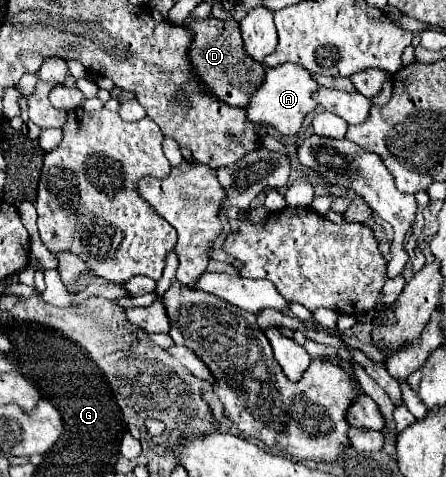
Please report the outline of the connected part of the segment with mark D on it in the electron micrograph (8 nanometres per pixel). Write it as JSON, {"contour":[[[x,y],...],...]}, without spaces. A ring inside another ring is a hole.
{"contour":[[[210,16],[200,22],[192,22],[188,18],[186,26],[194,32],[194,40],[190,44],[192,66],[196,68],[204,84],[208,84],[208,90],[230,106],[248,104],[248,92],[256,92],[256,88],[260,88],[260,80],[264,80],[266,66],[256,64],[256,60],[252,60],[244,52],[238,22],[222,22]]]}

